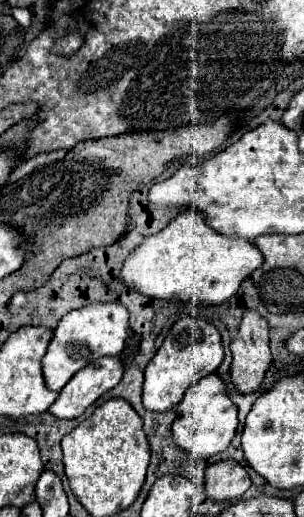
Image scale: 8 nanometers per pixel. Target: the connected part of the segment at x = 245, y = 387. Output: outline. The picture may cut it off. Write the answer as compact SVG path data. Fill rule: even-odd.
M248 310L244 314L242 322L240 322L238 334L232 340L230 350L232 350L234 360L232 360L232 366L230 366L230 378L236 384L236 388L238 388L240 394L254 392L262 384L262 378L264 378L264 374L266 374L266 370L268 370L268 366L272 362L270 348L268 348L268 330L270 330L270 326L268 326L266 318L262 318L254 310Z

